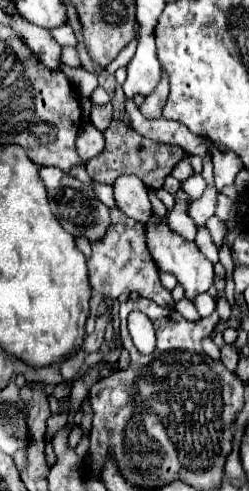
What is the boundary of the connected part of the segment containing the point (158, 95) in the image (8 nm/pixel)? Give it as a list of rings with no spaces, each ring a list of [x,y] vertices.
[[[163,70],[163,76],[161,76],[161,82],[157,84],[155,92],[151,92],[145,102],[139,106],[141,114],[145,118],[159,118],[161,116],[161,110],[165,106],[165,100],[169,96],[169,78],[165,76],[165,70]]]

